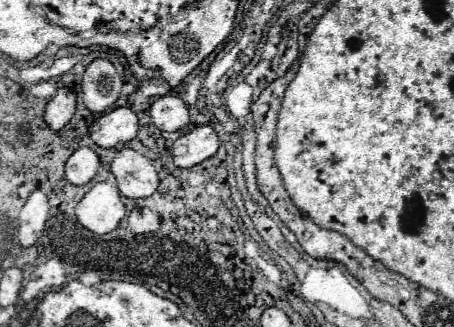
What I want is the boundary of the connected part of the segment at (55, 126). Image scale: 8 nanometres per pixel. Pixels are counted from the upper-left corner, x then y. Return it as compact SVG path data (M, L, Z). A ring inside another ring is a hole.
M60 87L46 105L44 119L52 131L60 131L74 117L74 111L76 111L76 93L68 87Z

